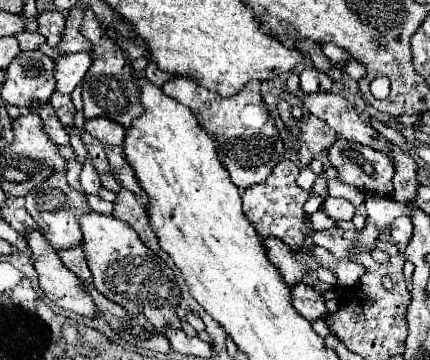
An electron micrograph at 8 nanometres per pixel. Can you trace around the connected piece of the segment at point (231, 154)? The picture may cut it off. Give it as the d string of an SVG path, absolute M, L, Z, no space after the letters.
M175 76L163 86L163 92L173 100L185 104L195 114L201 128L215 140L219 160L231 174L233 184L241 190L253 184L261 184L273 170L273 166L279 162L279 156L285 152L283 142L277 138L275 122L267 114L267 108L263 104L259 86L261 82L253 80L241 92L227 98L203 88L197 80L187 76Z

